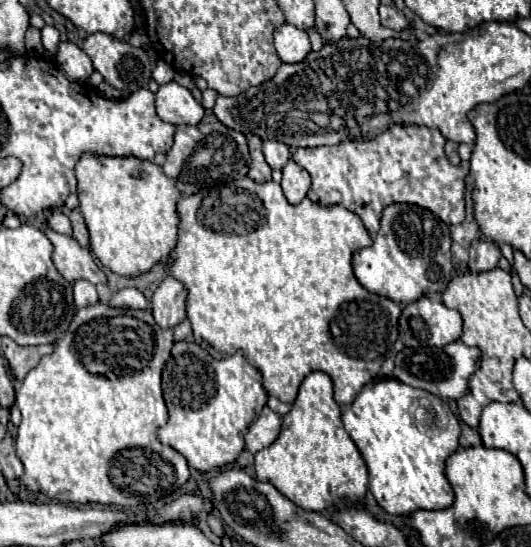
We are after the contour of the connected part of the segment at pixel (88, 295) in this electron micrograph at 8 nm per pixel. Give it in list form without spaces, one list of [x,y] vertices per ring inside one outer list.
[[[76,280],[74,282],[74,304],[76,304],[76,308],[92,306],[96,302],[98,302],[96,286],[88,284],[88,280]]]

